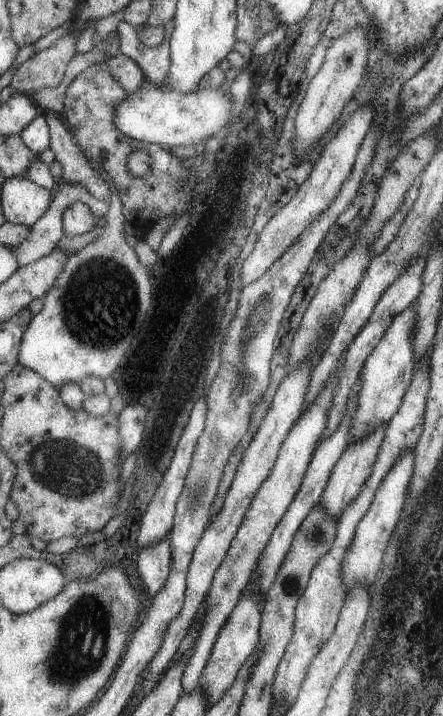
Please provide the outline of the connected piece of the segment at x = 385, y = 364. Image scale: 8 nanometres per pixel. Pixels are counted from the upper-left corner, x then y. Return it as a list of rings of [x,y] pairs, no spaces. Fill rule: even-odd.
[[[412,302],[395,318],[380,343],[374,348],[371,356],[365,361],[362,374],[359,377],[361,386],[359,392],[359,406],[355,413],[353,428],[349,435],[349,444],[356,443],[365,437],[374,427],[389,422],[402,405],[412,380],[414,380],[416,366],[416,350],[413,337],[417,328],[417,304]]]

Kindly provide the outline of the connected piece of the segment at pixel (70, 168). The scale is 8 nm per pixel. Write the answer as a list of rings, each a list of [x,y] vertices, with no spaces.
[[[50,114],[46,117],[50,128],[51,147],[56,155],[56,161],[62,167],[60,182],[81,185],[91,196],[104,198],[108,195],[108,184],[91,166],[84,150],[78,146],[75,136],[64,128],[64,122],[58,116]]]

